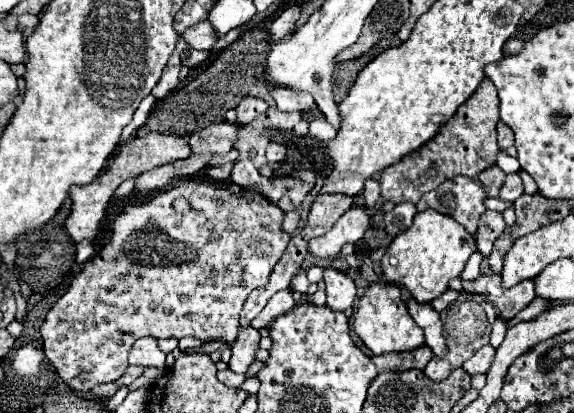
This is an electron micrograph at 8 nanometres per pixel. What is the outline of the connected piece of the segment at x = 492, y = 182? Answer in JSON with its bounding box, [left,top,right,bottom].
[478,164,504,198]

